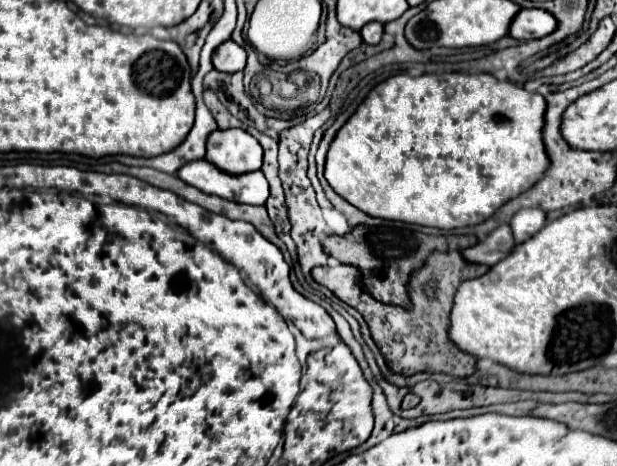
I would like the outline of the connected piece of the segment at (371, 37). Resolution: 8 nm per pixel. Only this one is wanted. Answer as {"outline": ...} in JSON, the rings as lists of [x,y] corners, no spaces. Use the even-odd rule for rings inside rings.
{"outline":[[[372,21],[372,23],[368,23],[368,25],[364,25],[360,29],[360,35],[362,35],[364,43],[370,43],[370,45],[380,43],[382,33],[384,33],[384,25],[382,23],[376,23],[376,21]]]}

